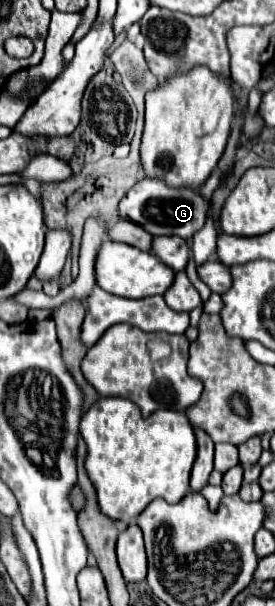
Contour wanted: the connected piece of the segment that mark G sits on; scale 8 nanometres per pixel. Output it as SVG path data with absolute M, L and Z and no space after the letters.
M160 179L138 181L118 203L120 217L144 227L150 235L178 235L182 239L190 239L204 225L206 209L208 201L202 199L198 191L172 189L166 187L166 183L162 183Z

